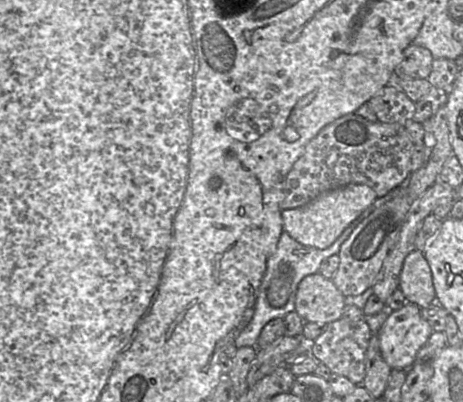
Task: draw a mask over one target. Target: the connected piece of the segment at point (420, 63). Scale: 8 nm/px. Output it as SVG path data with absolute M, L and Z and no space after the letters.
M411 43L404 49L402 60L395 66L394 74L401 79L428 78L433 60L434 57L427 48Z

